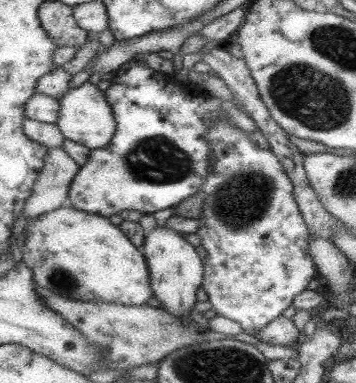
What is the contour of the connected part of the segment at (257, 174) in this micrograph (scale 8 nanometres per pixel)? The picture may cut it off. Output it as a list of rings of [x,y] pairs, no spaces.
[[[212,114],[213,126],[210,126],[207,136],[207,144],[209,144],[209,151],[213,165],[209,169],[209,175],[205,177],[204,185],[202,186],[200,194],[202,195],[203,205],[201,205],[201,217],[199,217],[199,229],[195,234],[201,238],[201,244],[207,251],[206,263],[204,266],[204,277],[202,287],[205,289],[208,300],[211,302],[212,310],[218,315],[223,315],[227,319],[233,319],[241,324],[243,332],[247,335],[254,336],[259,334],[261,329],[264,329],[273,319],[281,316],[283,311],[293,303],[293,299],[307,290],[307,285],[311,280],[318,277],[317,267],[314,259],[309,251],[309,236],[308,226],[306,225],[298,204],[294,197],[294,186],[289,180],[285,169],[283,169],[278,157],[271,151],[271,149],[263,149],[261,145],[255,145],[249,135],[240,131],[236,126],[233,126],[224,116],[215,116]]]

